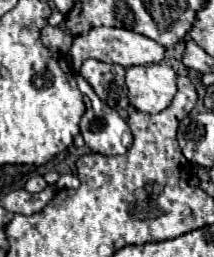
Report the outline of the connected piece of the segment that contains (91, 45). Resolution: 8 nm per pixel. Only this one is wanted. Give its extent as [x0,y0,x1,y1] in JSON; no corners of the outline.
[70,28,164,75]

